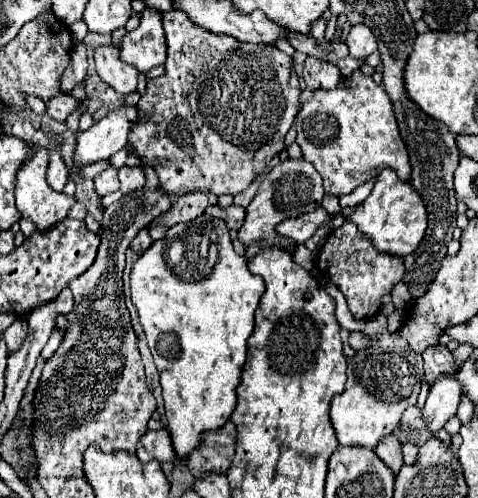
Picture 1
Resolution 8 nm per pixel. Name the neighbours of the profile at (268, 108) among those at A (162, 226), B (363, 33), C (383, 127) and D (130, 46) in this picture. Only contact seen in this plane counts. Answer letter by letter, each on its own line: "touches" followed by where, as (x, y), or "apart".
A: touches (196, 191)
B: apart
C: touches (296, 114)
D: touches (165, 37)

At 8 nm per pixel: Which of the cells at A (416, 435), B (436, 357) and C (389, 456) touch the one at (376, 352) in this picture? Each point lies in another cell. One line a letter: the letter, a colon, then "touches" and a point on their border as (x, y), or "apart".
A: touches (401, 417)
B: touches (422, 366)
C: touches (382, 438)

